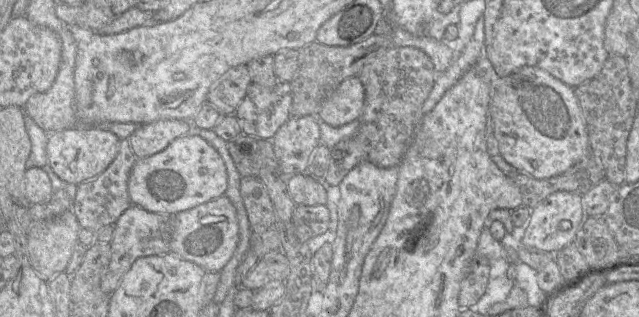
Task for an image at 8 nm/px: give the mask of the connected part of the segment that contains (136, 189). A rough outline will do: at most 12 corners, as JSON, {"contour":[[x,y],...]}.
{"contour":[[198,135],[136,161],[132,204],[174,216],[225,195]]}

